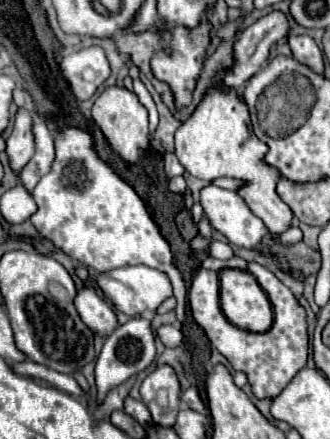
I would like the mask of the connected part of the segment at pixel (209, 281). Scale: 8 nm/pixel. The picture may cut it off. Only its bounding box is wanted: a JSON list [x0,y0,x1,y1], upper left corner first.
[189,262,309,398]

